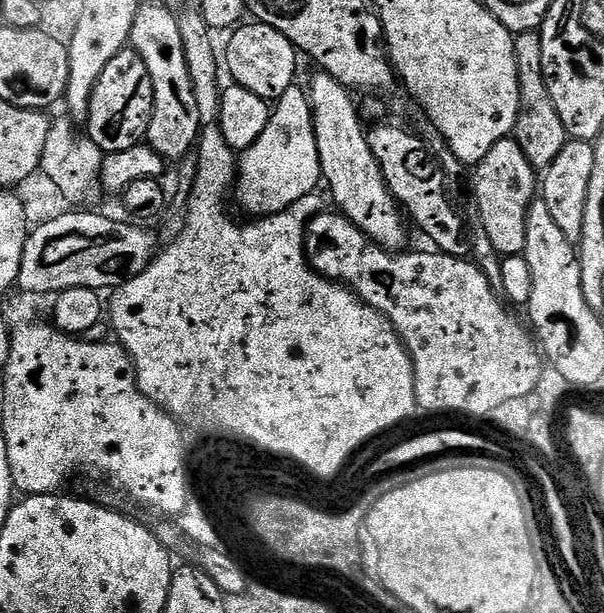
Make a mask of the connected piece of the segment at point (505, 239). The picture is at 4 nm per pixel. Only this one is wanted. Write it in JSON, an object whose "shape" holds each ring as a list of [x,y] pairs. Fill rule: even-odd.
{"shape":[[[510,137],[508,139],[500,139],[495,145],[491,145],[491,149],[487,153],[487,157],[483,157],[481,163],[476,164],[473,175],[473,195],[477,198],[477,211],[481,214],[481,227],[485,230],[485,235],[489,238],[489,243],[498,251],[498,256],[504,257],[507,255],[520,255],[524,252],[525,242],[527,241],[527,213],[529,206],[533,203],[535,196],[539,191],[539,175],[533,166],[527,161],[527,157],[523,157],[523,149],[519,149],[516,138]]]}

